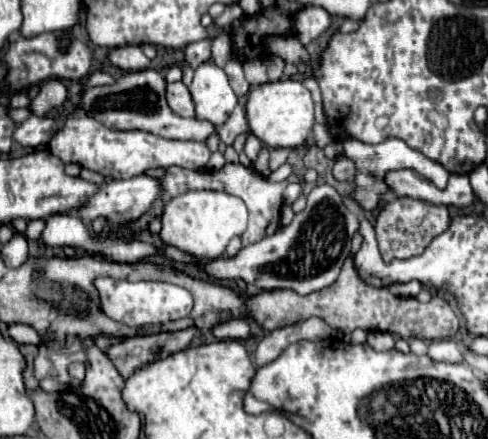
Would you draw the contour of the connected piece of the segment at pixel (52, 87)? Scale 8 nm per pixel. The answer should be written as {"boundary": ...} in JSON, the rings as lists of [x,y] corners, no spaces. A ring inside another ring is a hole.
{"boundary":[[[49,80],[41,84],[41,92],[31,100],[29,110],[35,116],[47,116],[53,108],[59,108],[67,98],[67,88],[59,80]]]}

